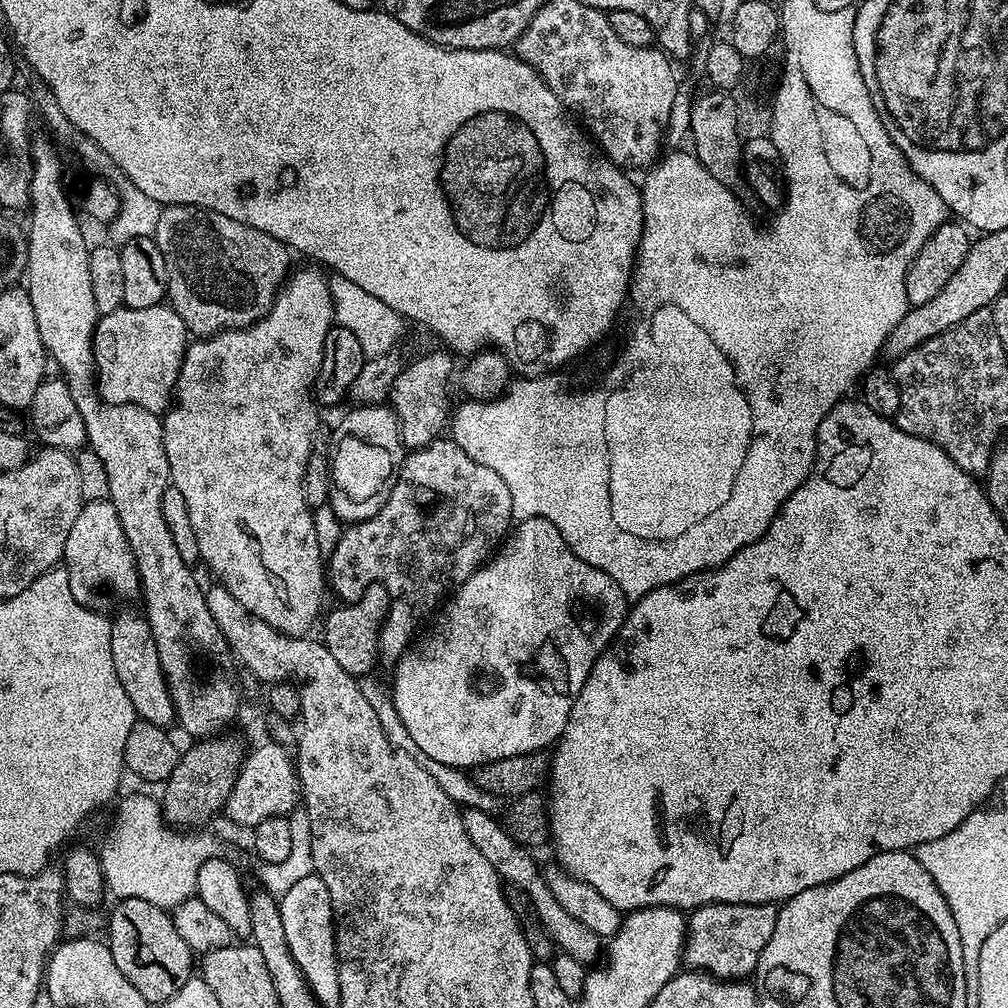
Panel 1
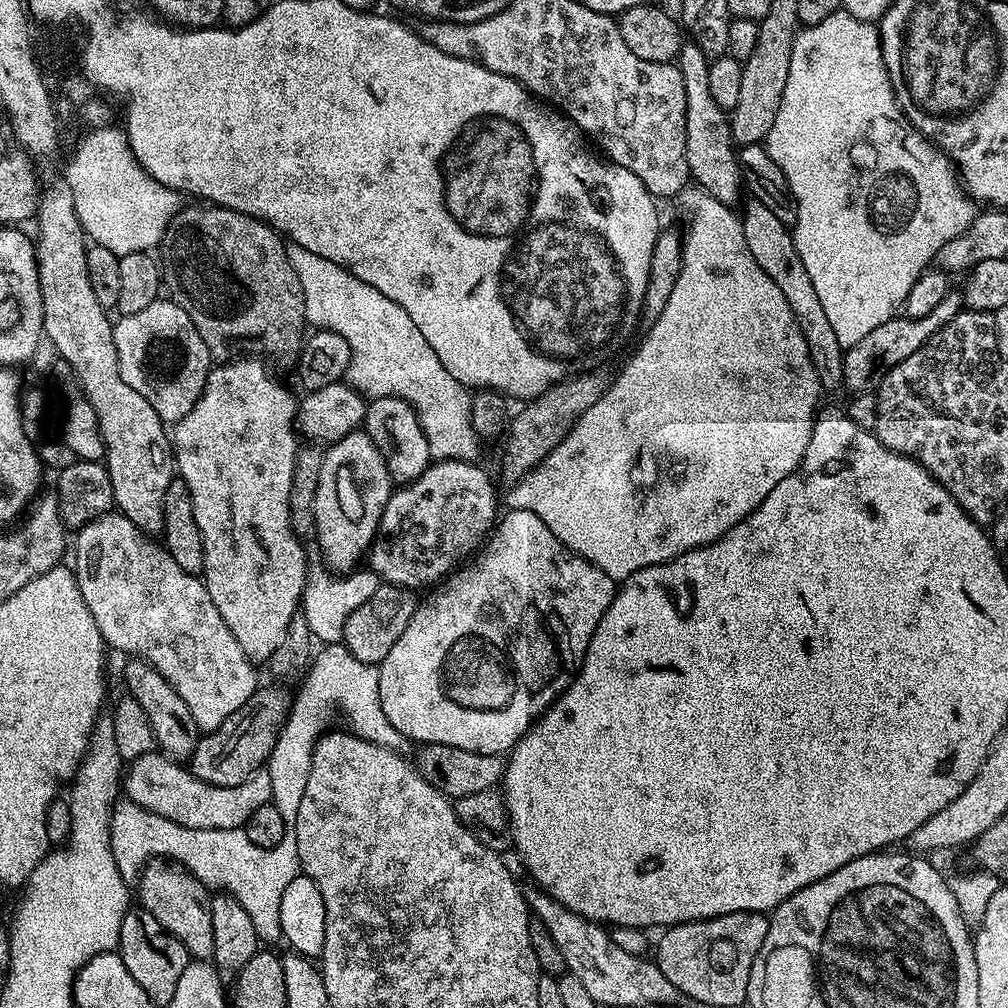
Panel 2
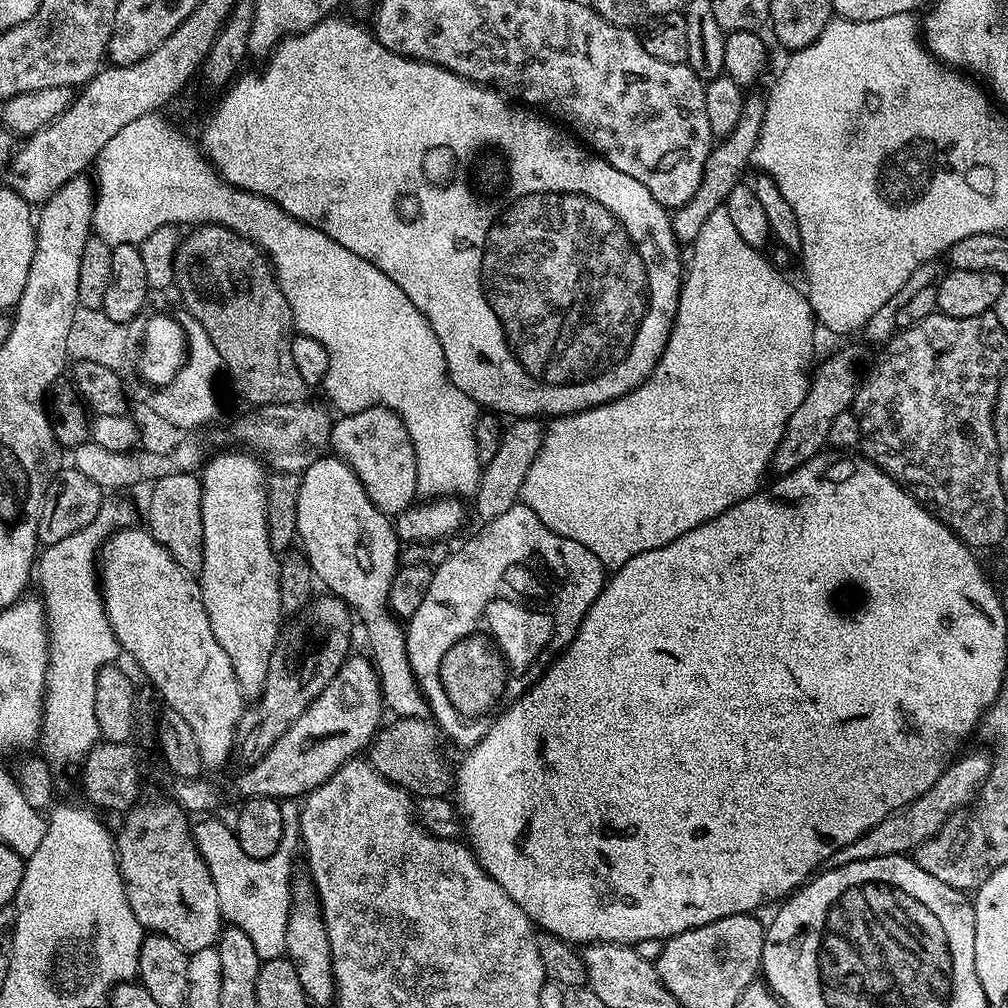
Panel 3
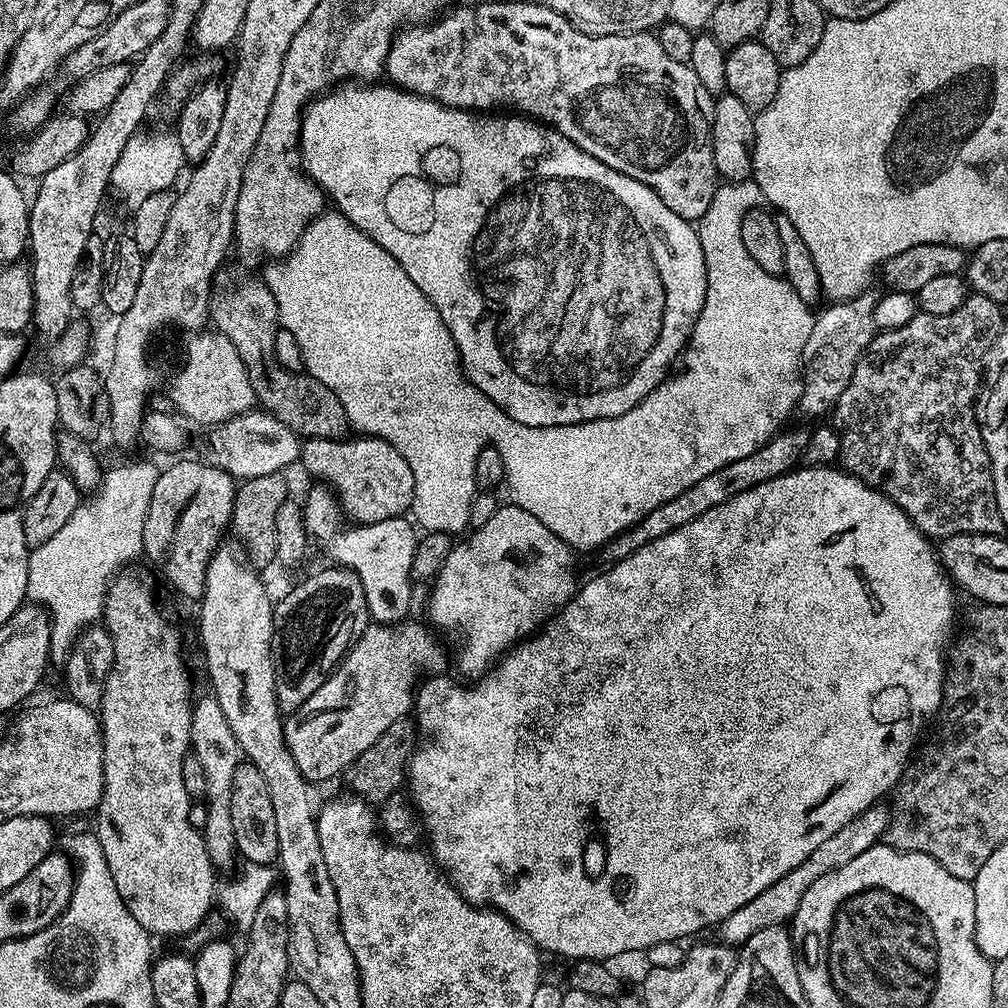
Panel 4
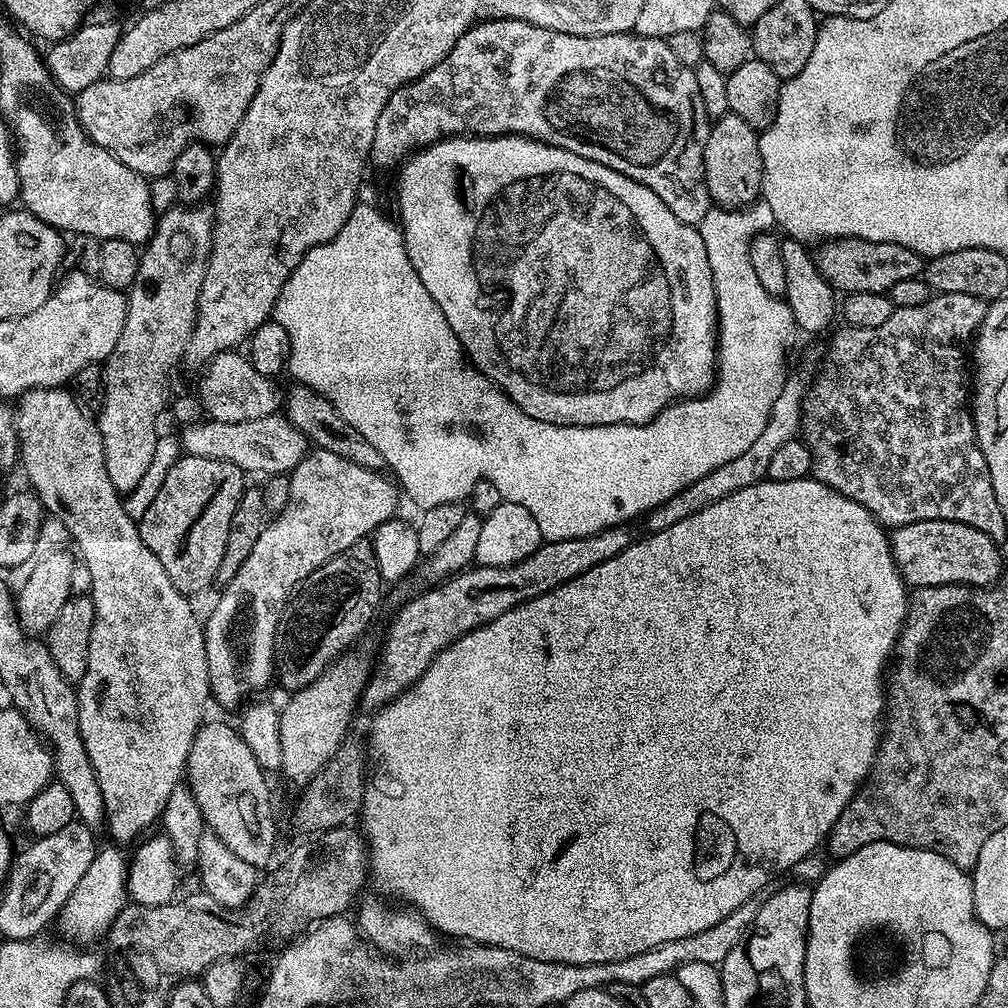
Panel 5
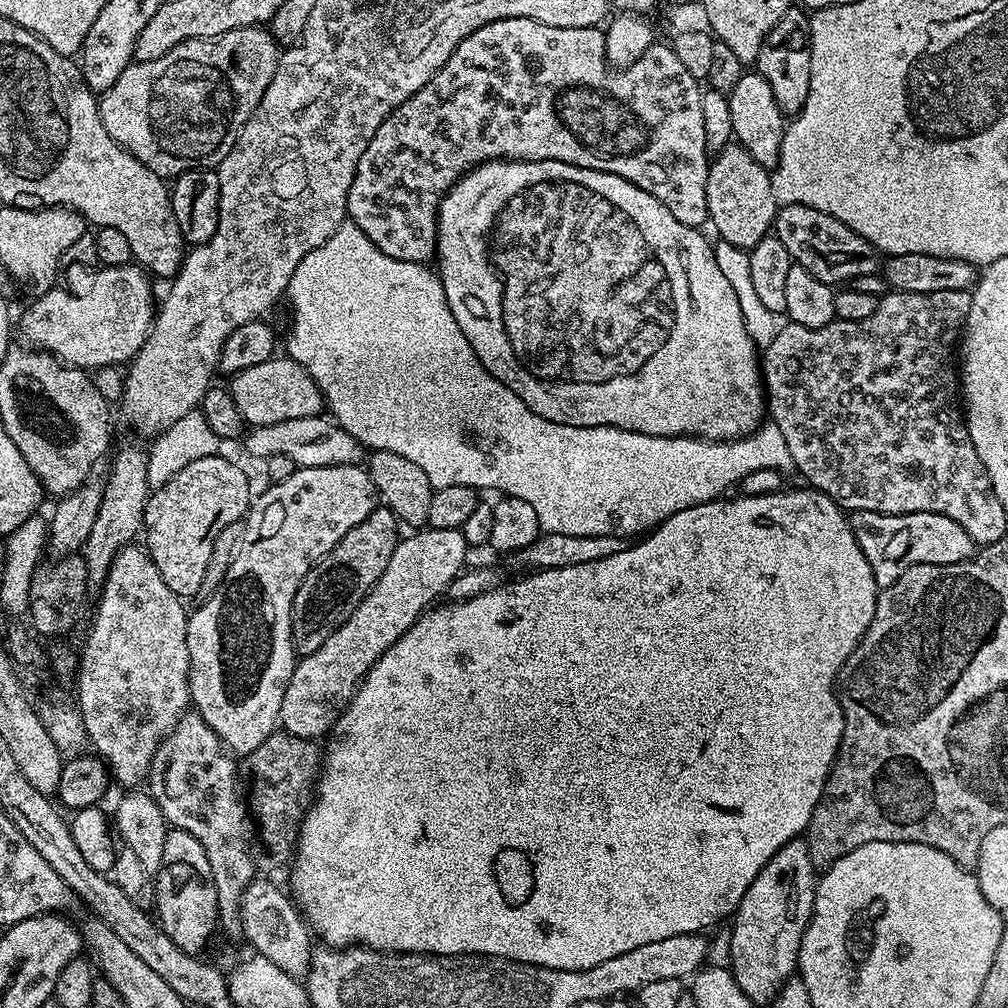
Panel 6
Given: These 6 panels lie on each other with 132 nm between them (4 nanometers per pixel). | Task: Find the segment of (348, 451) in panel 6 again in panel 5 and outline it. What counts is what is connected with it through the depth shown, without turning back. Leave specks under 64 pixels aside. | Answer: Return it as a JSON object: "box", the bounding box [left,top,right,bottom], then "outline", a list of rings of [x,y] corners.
{"box":[179,414,310,477],"outline":[[[277,414],[266,418],[250,418],[246,422],[218,422],[211,418],[205,419],[203,424],[190,424],[179,433],[181,449],[187,455],[198,458],[214,458],[218,462],[230,462],[238,466],[245,474],[252,472],[264,472],[265,477],[278,475],[280,473],[291,473],[292,469],[302,462],[302,458],[310,451],[310,441],[288,421],[287,416]]]}

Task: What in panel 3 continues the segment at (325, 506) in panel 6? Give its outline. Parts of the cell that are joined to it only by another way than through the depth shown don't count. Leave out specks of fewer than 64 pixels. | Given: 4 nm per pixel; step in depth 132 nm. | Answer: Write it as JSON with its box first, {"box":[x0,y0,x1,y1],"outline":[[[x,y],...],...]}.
{"box":[330,406,418,514],"outline":[[[377,406],[341,415],[332,425],[330,448],[358,474],[378,510],[399,514],[412,507],[418,496],[418,466],[410,434],[397,412]]]}

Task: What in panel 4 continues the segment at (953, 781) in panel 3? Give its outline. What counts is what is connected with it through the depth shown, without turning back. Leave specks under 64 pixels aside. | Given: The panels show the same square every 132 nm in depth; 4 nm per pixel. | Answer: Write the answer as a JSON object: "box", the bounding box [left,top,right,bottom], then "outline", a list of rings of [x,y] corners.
{"box":[718,802,889,946],"outline":[[[881,802],[858,814],[858,818],[846,822],[846,826],[842,826],[842,830],[836,831],[831,838],[826,838],[826,842],[822,842],[822,846],[818,846],[818,850],[814,850],[814,854],[810,854],[806,862],[794,866],[790,874],[782,874],[782,878],[774,882],[774,886],[766,886],[766,890],[762,890],[758,898],[750,898],[746,906],[738,906],[734,914],[727,916],[718,926],[719,939],[729,946],[739,946],[754,934],[758,934],[758,930],[766,930],[766,926],[787,925],[798,910],[798,902],[802,902],[806,890],[810,890],[810,886],[814,886],[814,882],[818,882],[822,874],[830,874],[846,866],[846,862],[854,862],[858,854],[866,854],[866,850],[873,848],[883,837],[884,831],[888,829],[889,819],[889,805]]]}

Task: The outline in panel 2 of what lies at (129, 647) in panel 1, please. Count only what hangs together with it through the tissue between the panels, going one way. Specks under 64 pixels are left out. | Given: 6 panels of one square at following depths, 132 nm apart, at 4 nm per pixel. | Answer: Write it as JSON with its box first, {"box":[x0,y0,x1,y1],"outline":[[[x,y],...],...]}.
{"box":[124,658,202,762],"outline":[[[132,658],[127,662],[129,664],[124,668],[127,695],[132,696],[134,702],[142,706],[142,710],[146,710],[146,718],[150,718],[150,730],[154,730],[156,748],[177,762],[191,761],[202,733],[194,722],[194,714],[190,714],[190,706],[182,702],[178,690],[174,690],[174,686],[170,686],[170,682],[166,682],[166,678],[162,678],[162,674],[154,670],[154,666],[139,658]]]}

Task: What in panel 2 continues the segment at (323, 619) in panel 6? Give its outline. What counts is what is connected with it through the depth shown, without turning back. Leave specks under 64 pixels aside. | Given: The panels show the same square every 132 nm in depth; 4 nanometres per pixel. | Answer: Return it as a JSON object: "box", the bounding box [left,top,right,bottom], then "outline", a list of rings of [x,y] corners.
{"box":[190,687,289,786],"outline":[[[257,687],[255,694],[241,708],[234,710],[222,726],[201,735],[190,761],[190,771],[207,784],[238,786],[238,782],[248,779],[253,772],[261,771],[267,765],[289,707],[289,693],[287,696],[280,688]]]}

